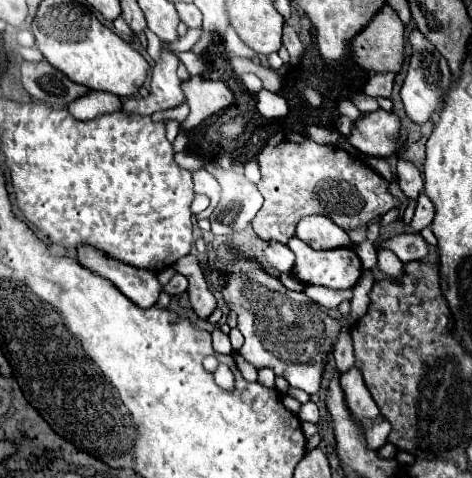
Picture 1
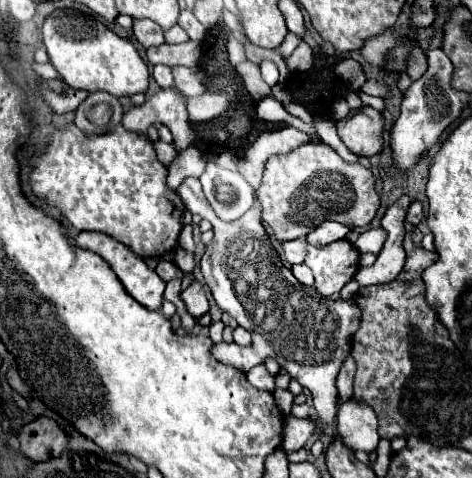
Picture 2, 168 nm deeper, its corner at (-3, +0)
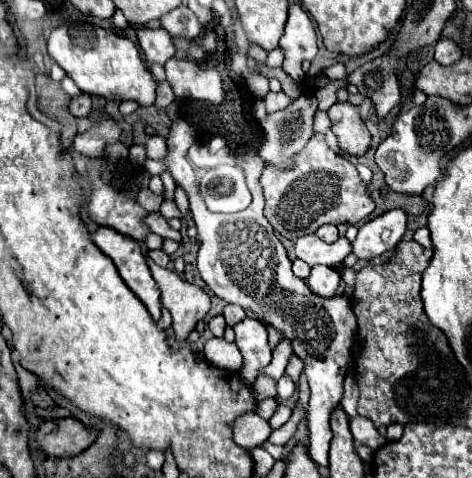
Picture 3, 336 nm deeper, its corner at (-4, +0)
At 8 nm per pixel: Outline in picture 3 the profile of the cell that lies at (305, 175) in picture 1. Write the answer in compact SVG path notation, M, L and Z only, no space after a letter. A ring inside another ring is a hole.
M313 135L307 147L293 157L291 167L269 165L261 175L261 187L265 193L267 221L281 237L291 241L315 233L325 223L357 225L375 209L357 169L347 159L335 155L325 145L323 135Z

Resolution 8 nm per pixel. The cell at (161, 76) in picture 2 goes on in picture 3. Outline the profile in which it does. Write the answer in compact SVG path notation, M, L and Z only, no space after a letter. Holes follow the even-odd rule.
M157 81L157 99L155 99L155 105L157 107L167 107L175 101L175 93L169 85L169 81Z

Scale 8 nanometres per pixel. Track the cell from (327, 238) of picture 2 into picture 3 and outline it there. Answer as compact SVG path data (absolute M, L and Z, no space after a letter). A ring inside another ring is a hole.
M323 225L323 227L319 227L319 229L315 231L315 235L319 235L321 241L325 241L325 243L335 243L337 237L339 237L335 225Z

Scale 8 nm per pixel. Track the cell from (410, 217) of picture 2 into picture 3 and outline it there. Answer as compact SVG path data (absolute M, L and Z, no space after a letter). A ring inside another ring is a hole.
M391 209L367 221L353 243L353 253L359 259L373 259L385 251L393 251L407 231L407 213Z

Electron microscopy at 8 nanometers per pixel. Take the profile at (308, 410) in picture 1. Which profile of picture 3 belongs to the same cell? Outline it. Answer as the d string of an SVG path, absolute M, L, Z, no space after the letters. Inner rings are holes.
M279 405L279 407L277 407L277 411L275 411L275 415L269 419L271 429L281 427L289 417L291 417L291 407L287 407L287 405Z

